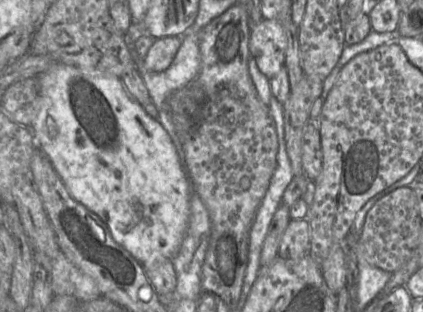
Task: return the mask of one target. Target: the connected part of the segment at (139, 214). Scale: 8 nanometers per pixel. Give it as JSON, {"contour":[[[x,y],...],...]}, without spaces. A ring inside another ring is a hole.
{"contour":[[[54,63],[37,77],[39,88],[38,112],[33,124],[38,148],[48,157],[69,194],[89,211],[97,215],[109,228],[113,239],[142,265],[156,258],[173,260],[184,239],[189,220],[190,191],[184,169],[172,141],[158,119],[150,117],[143,106],[129,97],[121,78],[62,63]]]}

